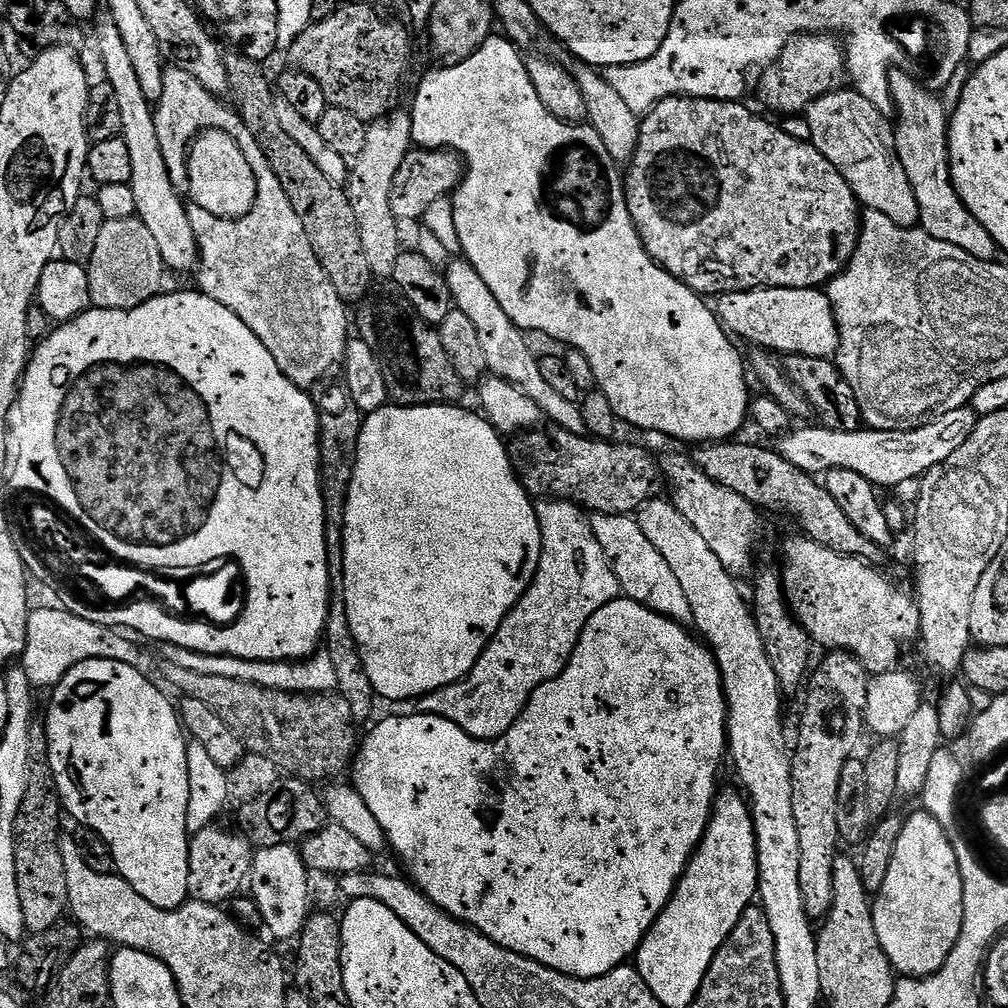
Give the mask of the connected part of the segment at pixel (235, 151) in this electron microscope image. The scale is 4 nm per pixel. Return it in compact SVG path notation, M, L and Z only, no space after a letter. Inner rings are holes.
M218 130L199 134L188 150L187 163L188 194L193 203L224 219L241 217L249 212L257 196L254 173L241 148L228 134Z

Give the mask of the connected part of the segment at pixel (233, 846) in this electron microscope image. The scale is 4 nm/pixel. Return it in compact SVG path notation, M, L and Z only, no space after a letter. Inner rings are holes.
M221 826L203 828L201 832L191 837L188 846L188 875L189 897L198 902L206 902L217 906L231 901L241 891L240 887L249 883L252 874L252 857L254 846L248 837L239 831L227 832Z

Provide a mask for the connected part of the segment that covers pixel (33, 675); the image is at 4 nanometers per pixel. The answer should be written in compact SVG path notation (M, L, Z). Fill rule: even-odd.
M67 609L29 611L22 667L36 690L51 689L70 669L87 660L113 660L140 668L144 656L139 646L127 638L132 639L123 631L107 628L98 622L86 622L86 618L78 618L78 614Z

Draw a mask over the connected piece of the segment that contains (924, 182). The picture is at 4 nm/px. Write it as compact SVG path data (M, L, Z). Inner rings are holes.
M900 70L893 71L890 88L896 149L902 170L906 170L906 178L910 178L910 186L914 186L914 196L918 198L919 227L941 242L950 242L950 246L958 246L958 250L974 254L974 258L996 260L998 249L994 238L986 226L970 214L952 181L952 163L948 157L950 112L944 108L943 99L937 93L935 96L926 85L919 84L910 73Z

